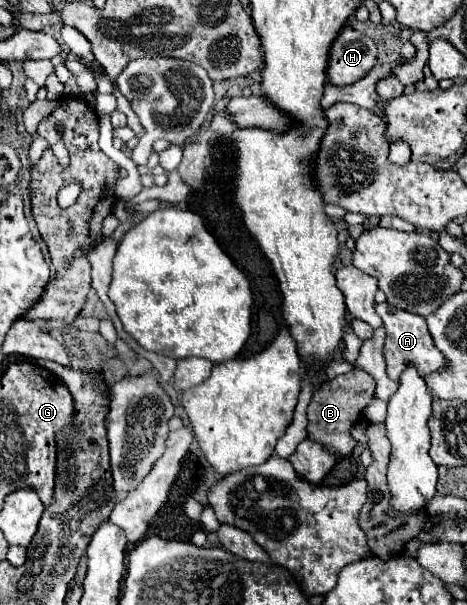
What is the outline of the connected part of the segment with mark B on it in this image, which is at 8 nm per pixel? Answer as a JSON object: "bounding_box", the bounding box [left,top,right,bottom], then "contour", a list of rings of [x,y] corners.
{"bounding_box":[307,369,375,455],"contour":[[[353,369],[349,373],[335,377],[325,387],[317,387],[307,407],[309,439],[323,443],[335,455],[349,455],[357,445],[357,441],[351,437],[351,429],[361,419],[363,409],[371,403],[373,397],[375,397],[375,381],[363,369]]]}

